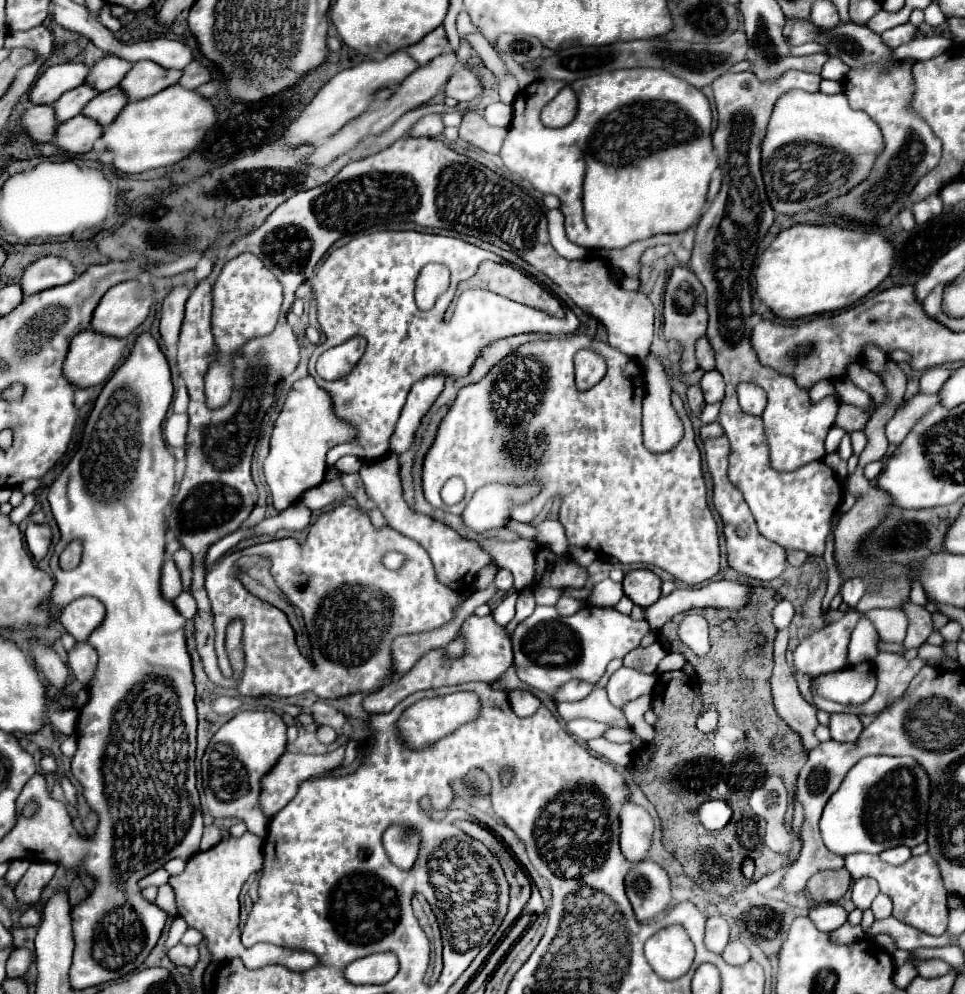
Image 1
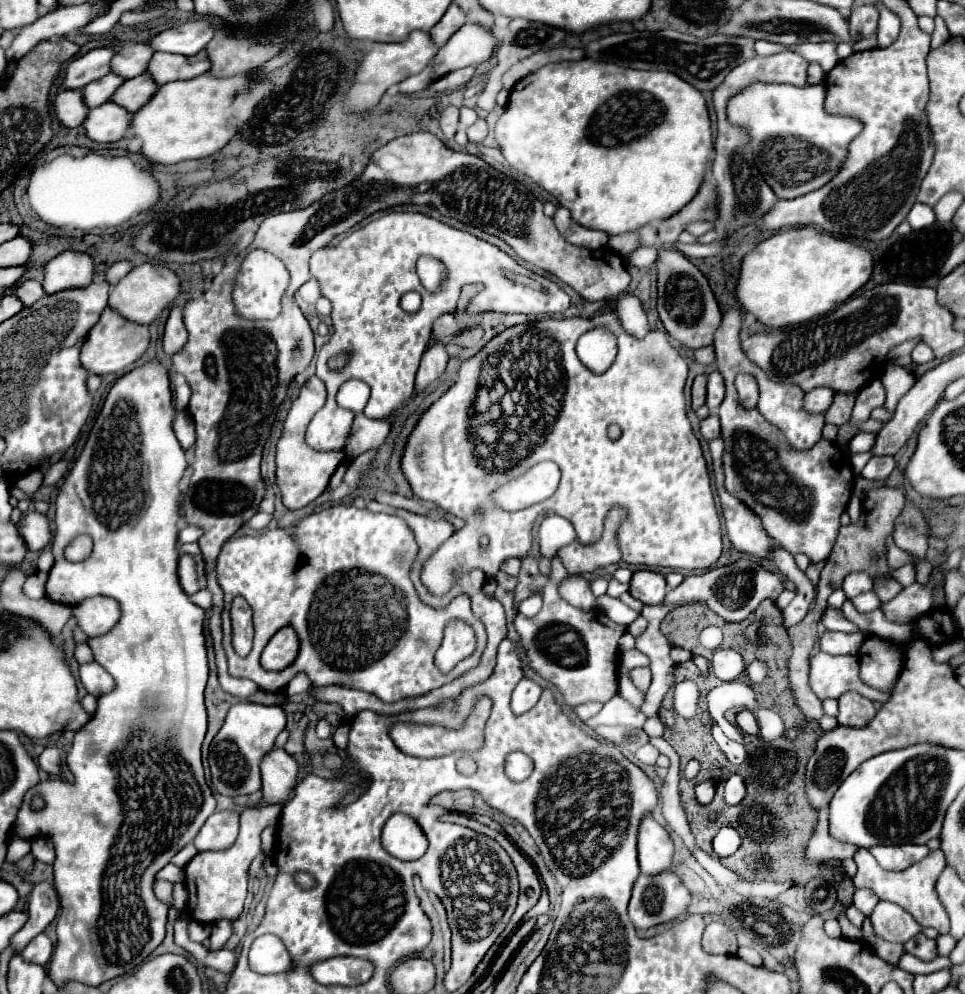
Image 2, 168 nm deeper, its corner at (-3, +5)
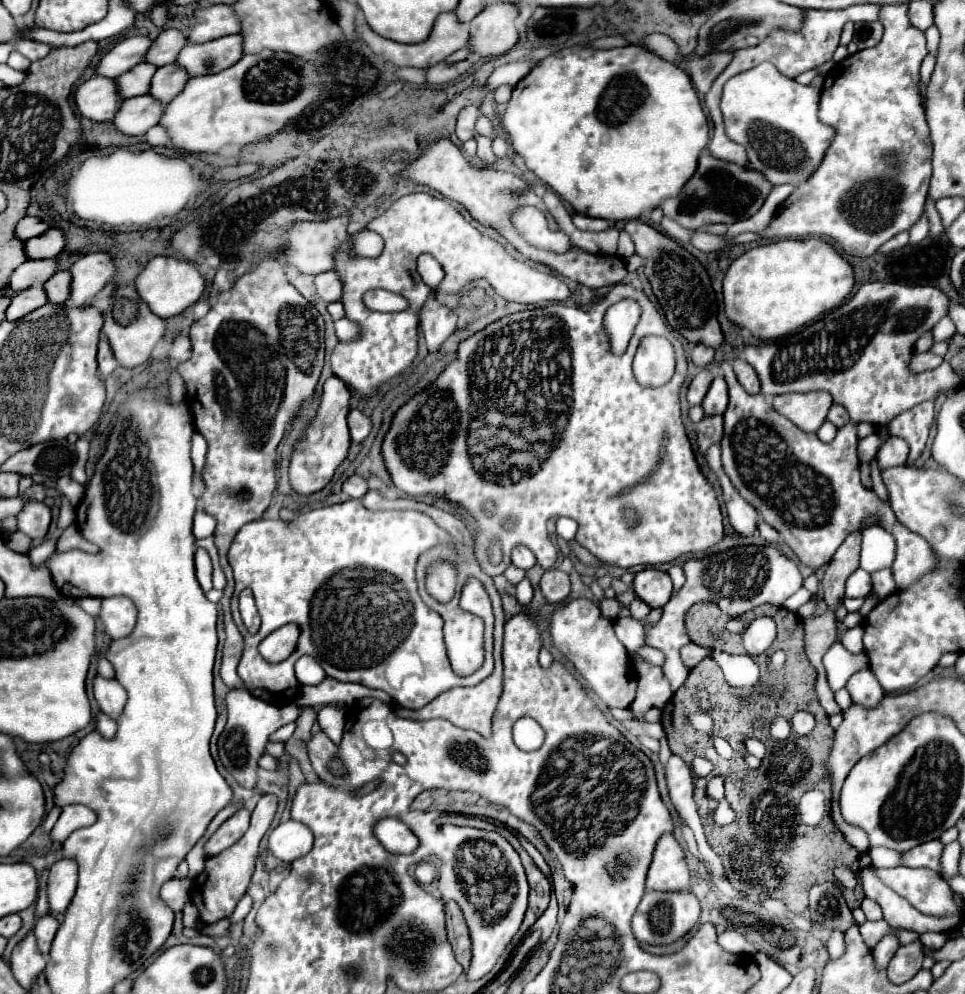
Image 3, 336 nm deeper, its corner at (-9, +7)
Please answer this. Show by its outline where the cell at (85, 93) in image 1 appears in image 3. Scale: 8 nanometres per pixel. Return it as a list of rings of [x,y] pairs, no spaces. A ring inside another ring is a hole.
[[[140,63],[134,69],[130,69],[128,73],[122,73],[120,77],[116,77],[116,87],[118,87],[120,97],[128,99],[128,97],[136,97],[136,95],[146,95],[154,73],[156,73],[154,65]]]

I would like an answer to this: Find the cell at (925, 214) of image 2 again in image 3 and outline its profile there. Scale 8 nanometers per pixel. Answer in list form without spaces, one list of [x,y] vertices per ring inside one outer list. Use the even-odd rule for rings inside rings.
[[[922,213],[922,217],[910,227],[910,243],[918,243],[922,241],[930,231],[930,223],[928,223],[928,215]]]

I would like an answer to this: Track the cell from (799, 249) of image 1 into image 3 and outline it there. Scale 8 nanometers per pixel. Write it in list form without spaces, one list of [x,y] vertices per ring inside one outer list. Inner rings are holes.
[[[780,239],[768,245],[754,247],[742,257],[732,261],[724,277],[724,309],[732,323],[746,327],[754,337],[778,339],[796,327],[808,323],[824,311],[830,311],[852,293],[854,289],[854,267],[848,259],[834,249],[832,243],[822,239]]]

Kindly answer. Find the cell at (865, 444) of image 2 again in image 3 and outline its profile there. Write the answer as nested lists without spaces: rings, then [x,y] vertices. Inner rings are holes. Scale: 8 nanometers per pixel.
[[[874,433],[864,437],[864,439],[860,439],[860,443],[858,443],[858,457],[860,457],[860,461],[862,463],[872,461],[872,457],[878,453],[880,445],[882,445],[882,439],[878,435],[874,435]]]

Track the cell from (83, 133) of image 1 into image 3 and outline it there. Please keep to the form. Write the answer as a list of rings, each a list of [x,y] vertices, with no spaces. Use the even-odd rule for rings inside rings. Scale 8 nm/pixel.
[[[150,95],[130,97],[120,103],[112,123],[124,135],[142,135],[158,123],[162,109],[162,103]]]

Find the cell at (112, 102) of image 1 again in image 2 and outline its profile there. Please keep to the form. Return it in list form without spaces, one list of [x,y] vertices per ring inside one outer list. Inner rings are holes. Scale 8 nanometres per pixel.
[[[142,73],[134,79],[128,79],[120,87],[120,91],[114,93],[114,97],[110,101],[126,107],[130,113],[136,113],[140,107],[144,107],[144,103],[148,103],[152,99],[156,89],[158,89],[158,83],[152,79],[152,75]]]

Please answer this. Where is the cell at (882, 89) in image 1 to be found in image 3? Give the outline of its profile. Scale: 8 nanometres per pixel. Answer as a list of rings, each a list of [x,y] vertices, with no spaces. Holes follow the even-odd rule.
[[[890,3],[890,5],[882,5],[882,21],[884,25],[884,35],[882,41],[876,47],[858,51],[850,57],[846,57],[844,61],[836,63],[834,69],[826,75],[824,85],[822,85],[822,101],[820,101],[820,121],[824,121],[826,125],[836,127],[836,137],[822,161],[822,165],[814,171],[814,177],[810,177],[810,181],[806,181],[806,185],[800,185],[792,191],[792,195],[782,203],[782,207],[778,205],[772,221],[768,223],[768,227],[760,233],[760,237],[764,239],[786,239],[786,237],[830,237],[830,241],[834,241],[834,245],[838,249],[842,249],[848,255],[858,255],[858,257],[868,257],[874,255],[888,239],[892,239],[894,235],[898,235],[900,231],[910,229],[910,225],[914,221],[918,221],[918,217],[924,211],[924,203],[926,203],[926,193],[928,193],[928,183],[930,183],[930,175],[932,175],[932,139],[930,139],[930,131],[928,131],[928,123],[926,123],[926,113],[924,113],[924,105],[922,105],[922,93],[920,93],[920,65],[922,59],[926,57],[928,49],[926,49],[926,37],[924,31],[918,31],[910,19],[908,19],[908,3]]]

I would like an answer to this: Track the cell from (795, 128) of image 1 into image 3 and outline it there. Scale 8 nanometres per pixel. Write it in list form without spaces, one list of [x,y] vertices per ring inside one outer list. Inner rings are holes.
[[[770,63],[756,65],[754,69],[732,77],[724,85],[724,95],[722,95],[722,103],[720,103],[720,109],[724,113],[726,135],[732,141],[746,147],[748,159],[754,165],[754,169],[758,173],[762,173],[772,185],[790,183],[796,187],[802,185],[804,181],[808,181],[810,175],[814,173],[814,169],[818,169],[818,165],[822,163],[822,159],[836,135],[834,127],[824,125],[818,119],[818,107],[820,107],[820,89],[818,87],[804,87],[804,85],[796,83],[794,79],[780,75],[778,69],[774,69],[774,65],[770,65]]]

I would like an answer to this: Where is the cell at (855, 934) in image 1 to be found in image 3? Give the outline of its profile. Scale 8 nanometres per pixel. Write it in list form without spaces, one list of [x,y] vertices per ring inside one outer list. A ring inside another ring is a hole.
[[[832,931],[830,933],[830,939],[828,939],[828,951],[830,951],[830,957],[840,957],[844,953],[844,933],[842,931]]]

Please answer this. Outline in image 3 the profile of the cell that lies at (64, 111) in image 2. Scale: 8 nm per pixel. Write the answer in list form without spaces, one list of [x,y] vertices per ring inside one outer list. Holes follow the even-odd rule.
[[[92,77],[78,85],[74,93],[74,101],[78,107],[78,113],[90,121],[112,121],[114,109],[118,109],[118,89],[114,85],[114,79],[106,77]],[[110,99],[110,103],[108,103]]]

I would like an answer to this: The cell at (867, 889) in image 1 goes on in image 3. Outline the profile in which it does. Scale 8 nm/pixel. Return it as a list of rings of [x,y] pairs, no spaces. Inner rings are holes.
[[[864,899],[862,901],[862,911],[866,913],[866,917],[870,919],[870,921],[878,921],[878,919],[882,919],[882,909],[880,909],[880,905],[876,903],[876,901],[872,901],[872,899]]]

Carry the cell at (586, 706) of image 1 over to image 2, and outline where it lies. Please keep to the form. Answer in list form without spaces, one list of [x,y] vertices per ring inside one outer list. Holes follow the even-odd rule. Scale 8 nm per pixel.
[[[584,703],[584,705],[578,705],[578,707],[576,707],[576,715],[578,715],[582,721],[588,721],[588,719],[594,717],[600,709],[602,709],[602,703]]]

